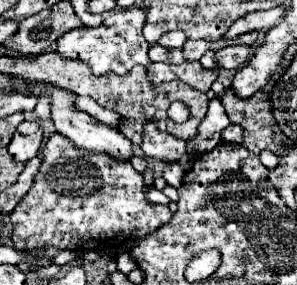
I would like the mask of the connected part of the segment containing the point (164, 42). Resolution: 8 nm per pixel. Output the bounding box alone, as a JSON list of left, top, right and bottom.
[160,31,186,49]

